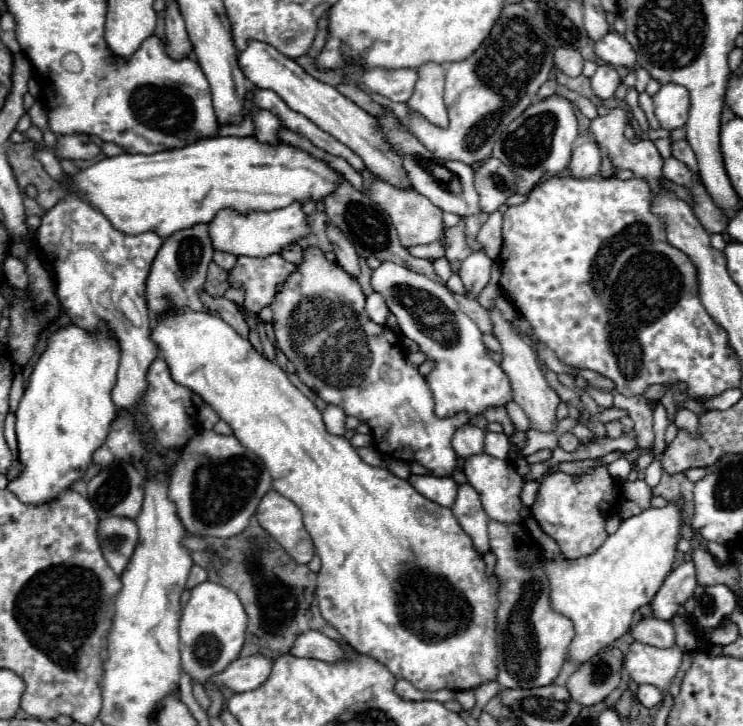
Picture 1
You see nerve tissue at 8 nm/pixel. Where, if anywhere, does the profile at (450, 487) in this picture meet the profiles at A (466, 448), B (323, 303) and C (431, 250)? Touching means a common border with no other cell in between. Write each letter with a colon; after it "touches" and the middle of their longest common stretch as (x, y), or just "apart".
A: apart
B: touches (441, 476)
C: apart

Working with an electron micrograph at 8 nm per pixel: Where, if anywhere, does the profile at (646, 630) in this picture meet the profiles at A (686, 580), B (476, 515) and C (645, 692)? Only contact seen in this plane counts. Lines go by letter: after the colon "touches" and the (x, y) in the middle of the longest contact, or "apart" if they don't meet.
A: touches (659, 618)
B: apart
C: apart

